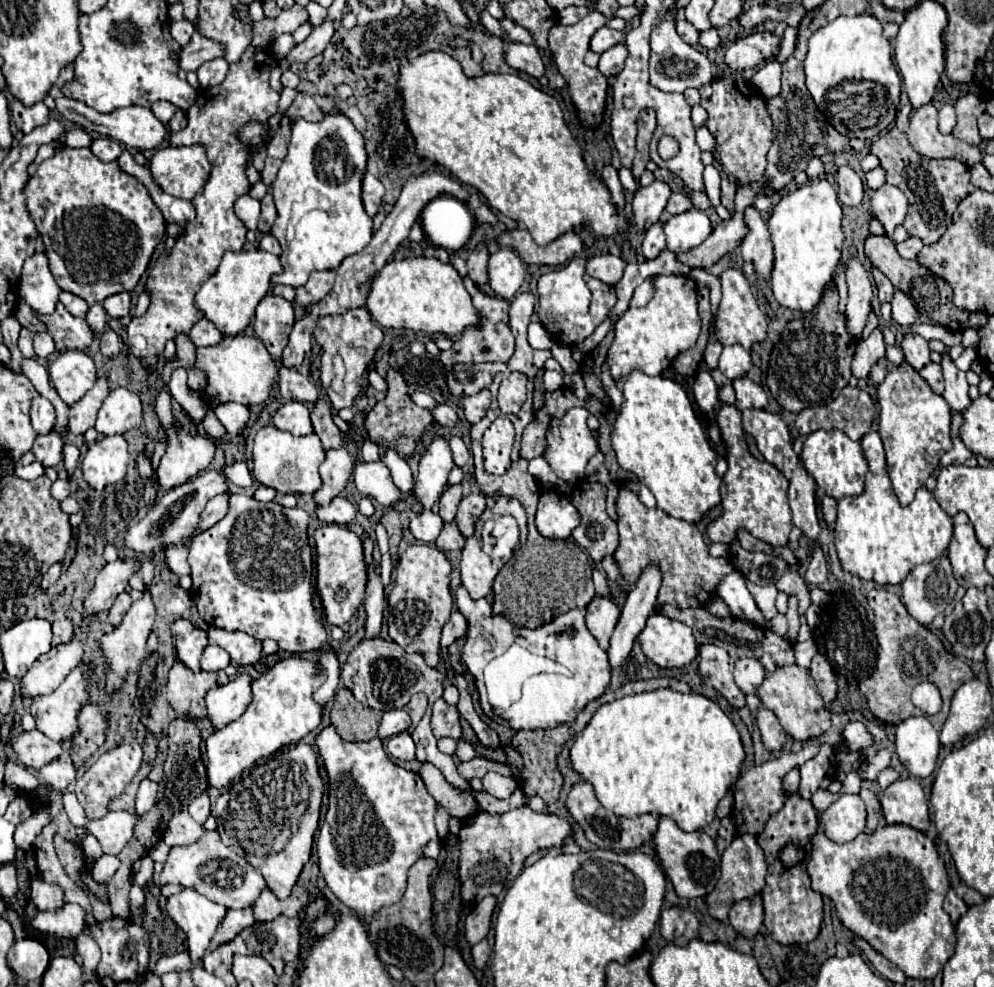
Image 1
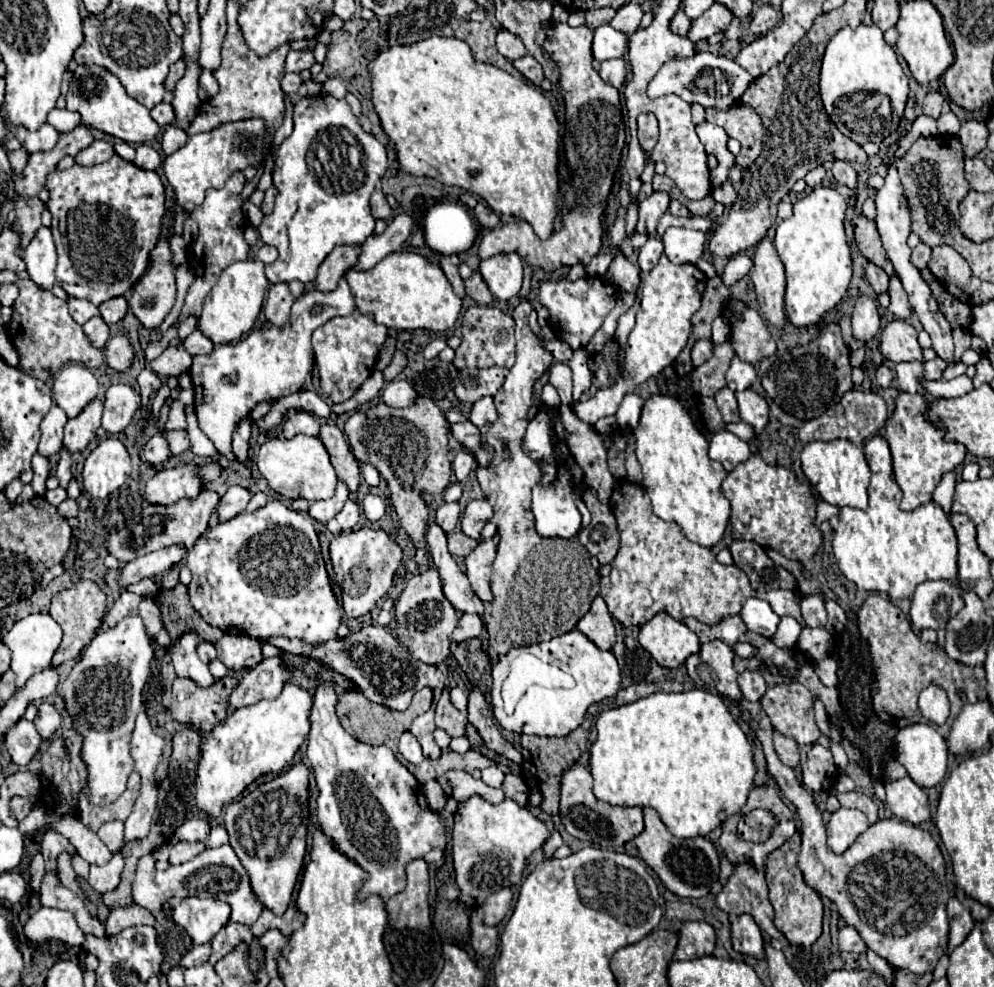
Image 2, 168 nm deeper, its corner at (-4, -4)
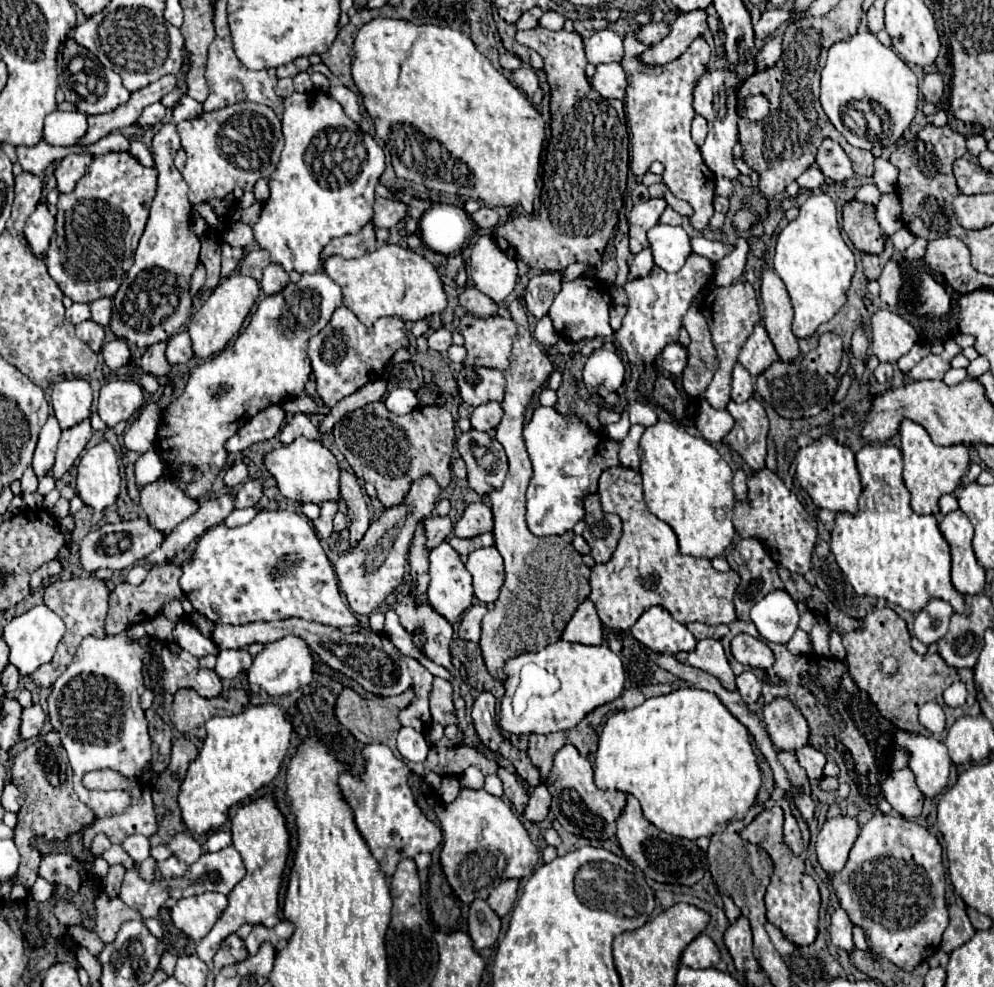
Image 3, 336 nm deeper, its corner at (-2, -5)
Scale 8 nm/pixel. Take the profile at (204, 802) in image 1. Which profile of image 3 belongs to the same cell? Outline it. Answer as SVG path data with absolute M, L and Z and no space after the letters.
M182 832L182 834L176 834L172 838L172 842L168 844L168 848L172 850L174 856L178 856L180 860L184 860L186 864L192 864L200 858L202 854L202 848L200 848L200 842L196 840L194 834L190 832Z

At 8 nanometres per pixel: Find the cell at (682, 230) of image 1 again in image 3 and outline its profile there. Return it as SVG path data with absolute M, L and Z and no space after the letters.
M656 224L648 232L648 240L656 266L666 272L678 272L684 266L686 258L692 254L690 236L682 226Z

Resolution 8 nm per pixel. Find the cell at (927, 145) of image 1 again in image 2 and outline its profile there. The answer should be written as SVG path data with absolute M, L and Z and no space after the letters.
M930 91L930 93L926 95L926 99L924 99L924 115L930 115L930 117L938 119L938 117L940 117L942 103L944 103L942 95L940 95L938 91Z

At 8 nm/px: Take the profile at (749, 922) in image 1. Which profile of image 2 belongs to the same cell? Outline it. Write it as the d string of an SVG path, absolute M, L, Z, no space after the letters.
M738 915L738 919L732 923L732 947L742 955L756 959L764 957L764 937L750 915Z

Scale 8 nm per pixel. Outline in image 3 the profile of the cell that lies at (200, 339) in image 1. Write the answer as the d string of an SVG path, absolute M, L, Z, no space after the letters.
M180 332L170 338L168 348L166 348L166 358L172 364L186 364L194 358L194 350L192 350L192 342L190 342L188 332Z

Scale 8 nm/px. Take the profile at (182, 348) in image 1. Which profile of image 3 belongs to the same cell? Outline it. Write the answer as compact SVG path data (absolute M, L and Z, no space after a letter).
M158 342L154 346L148 346L140 360L132 360L132 366L142 368L144 372L154 374L156 378L170 374L172 364L166 362L166 342Z

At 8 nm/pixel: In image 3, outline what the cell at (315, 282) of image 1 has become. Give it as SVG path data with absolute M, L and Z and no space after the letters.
M366 224L358 234L342 236L332 240L322 250L322 260L330 256L342 256L342 258L360 258L368 252L376 250L376 238L374 238L374 224Z

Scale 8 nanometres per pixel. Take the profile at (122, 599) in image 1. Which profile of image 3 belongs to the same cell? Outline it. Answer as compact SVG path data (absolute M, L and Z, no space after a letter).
M168 562L162 566L152 566L148 572L148 578L140 586L132 586L128 582L118 584L114 588L114 592L110 594L110 610L106 616L106 634L118 634L132 624L138 624L142 620L148 620L148 618L154 618L156 614L160 614L166 600L182 596L182 590L178 584L180 576L182 576L180 566Z

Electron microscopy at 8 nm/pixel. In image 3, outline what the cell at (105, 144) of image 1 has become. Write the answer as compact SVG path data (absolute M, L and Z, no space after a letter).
M68 154L56 170L58 190L70 192L76 186L76 182L82 178L82 174L86 172L90 162L92 162L92 154Z

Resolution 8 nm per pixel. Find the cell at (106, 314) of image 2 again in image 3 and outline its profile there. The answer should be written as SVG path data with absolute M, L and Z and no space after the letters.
M100 298L100 300L94 300L90 304L90 310L92 310L92 320L100 326L108 326L110 324L110 318L112 318L112 298Z

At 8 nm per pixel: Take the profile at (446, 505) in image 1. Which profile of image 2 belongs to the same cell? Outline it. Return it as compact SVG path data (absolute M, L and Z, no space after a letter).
M444 503L442 507L436 509L436 525L442 527L444 533L452 533L456 523L458 523L458 517L460 517L460 507L458 503Z

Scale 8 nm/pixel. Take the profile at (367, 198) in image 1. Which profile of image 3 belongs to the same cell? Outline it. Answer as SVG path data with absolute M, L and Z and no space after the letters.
M376 198L374 202L374 226L378 228L392 228L406 216L406 206L398 200Z

